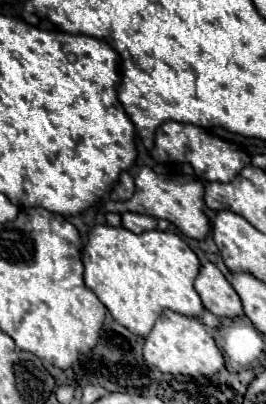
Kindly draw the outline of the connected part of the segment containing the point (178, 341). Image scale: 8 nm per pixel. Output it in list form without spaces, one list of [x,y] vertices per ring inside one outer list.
[[[172,310],[164,312],[154,324],[152,332],[146,336],[144,358],[166,374],[182,376],[212,376],[224,366],[224,356],[218,350],[214,338],[210,336],[208,326],[204,326],[196,318],[188,318]]]

